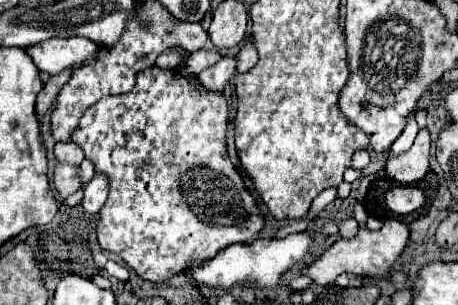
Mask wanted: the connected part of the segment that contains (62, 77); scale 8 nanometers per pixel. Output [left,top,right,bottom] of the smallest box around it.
[37,69,73,117]

